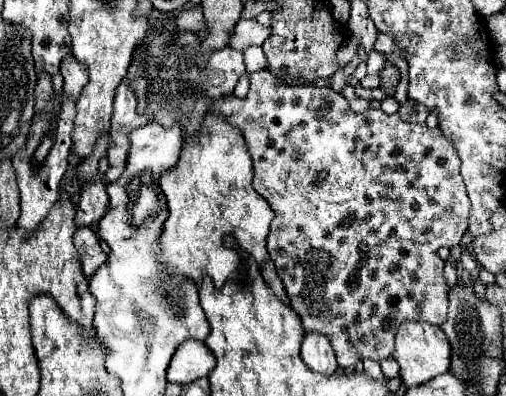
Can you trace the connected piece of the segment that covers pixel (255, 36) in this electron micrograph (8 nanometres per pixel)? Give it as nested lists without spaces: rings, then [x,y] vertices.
[[[241,19],[237,23],[237,27],[235,27],[235,33],[233,33],[229,45],[243,51],[243,49],[247,49],[251,45],[263,45],[269,39],[269,35],[271,35],[271,29],[261,25],[259,21]]]

